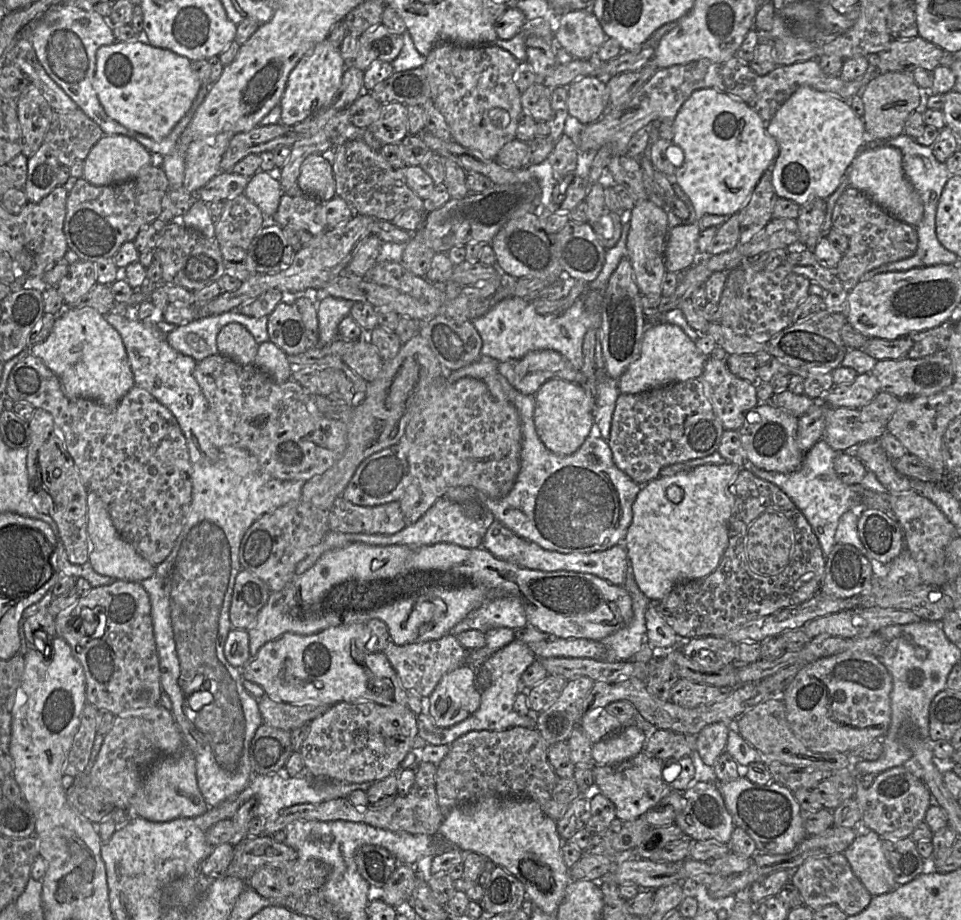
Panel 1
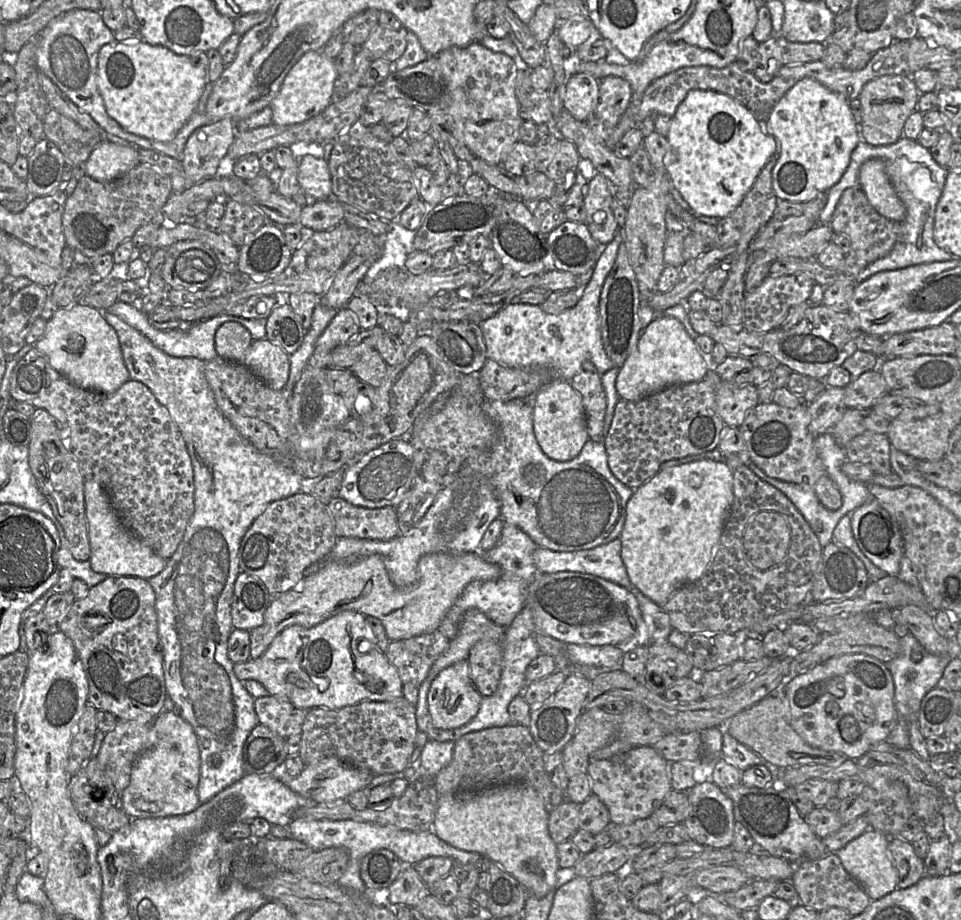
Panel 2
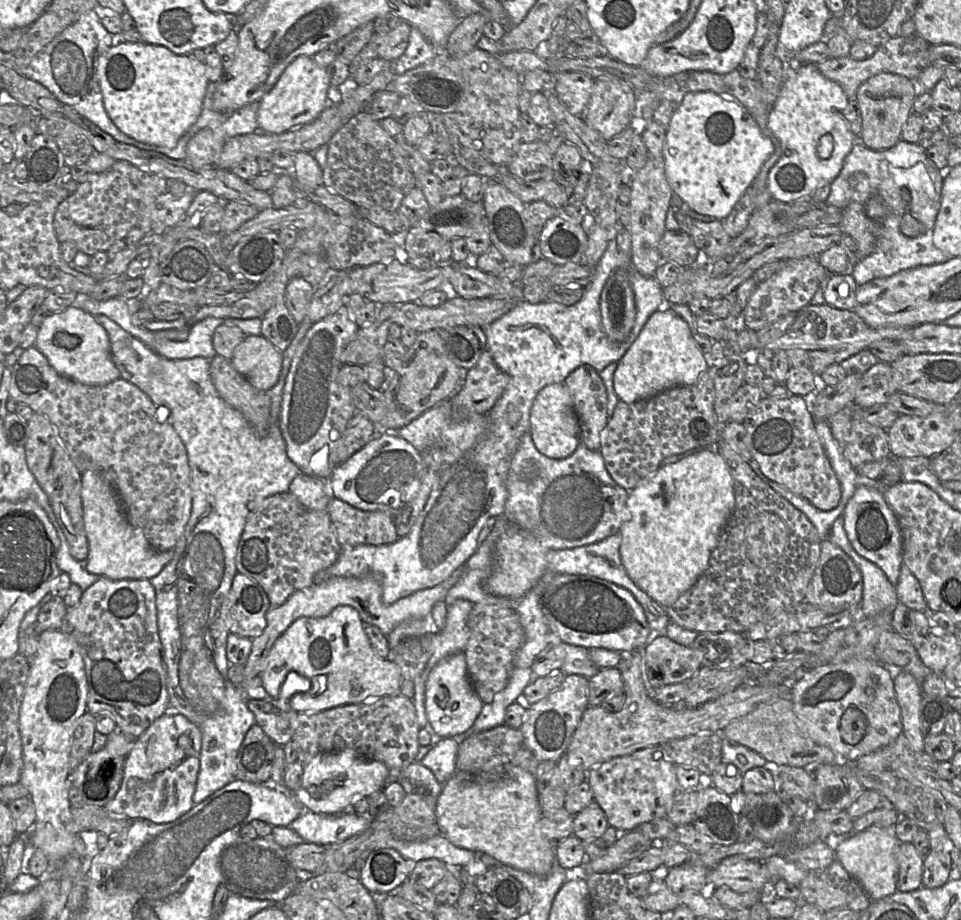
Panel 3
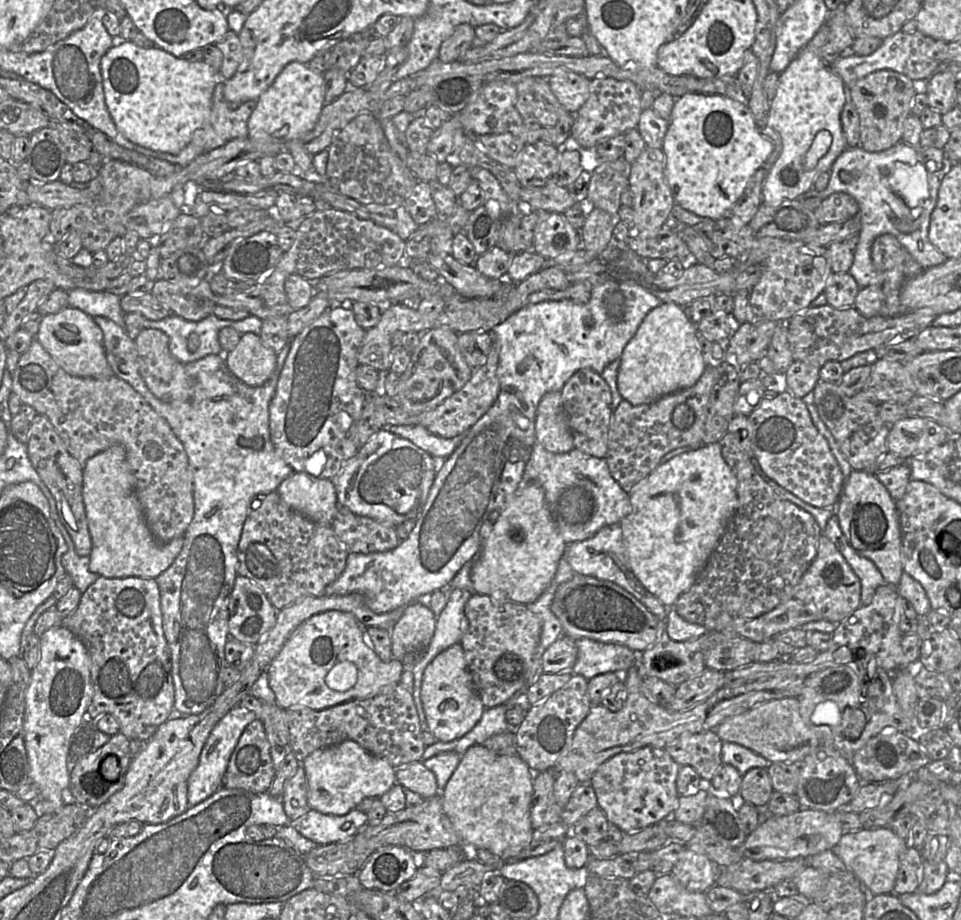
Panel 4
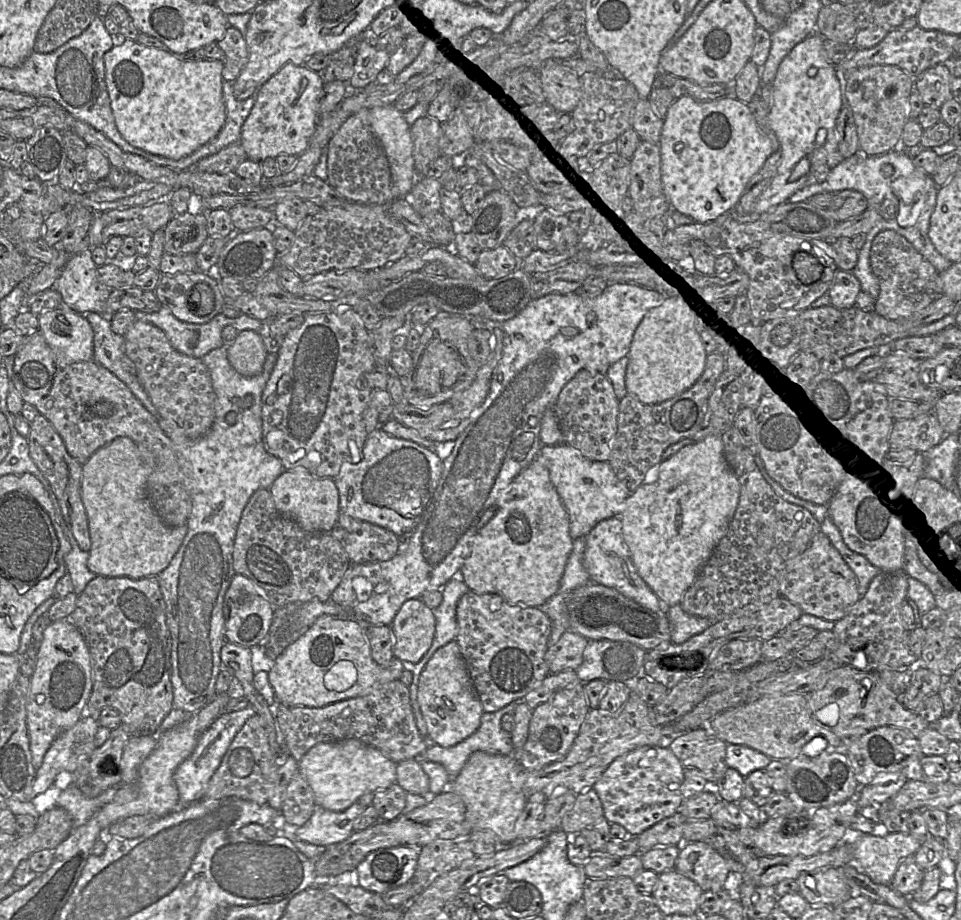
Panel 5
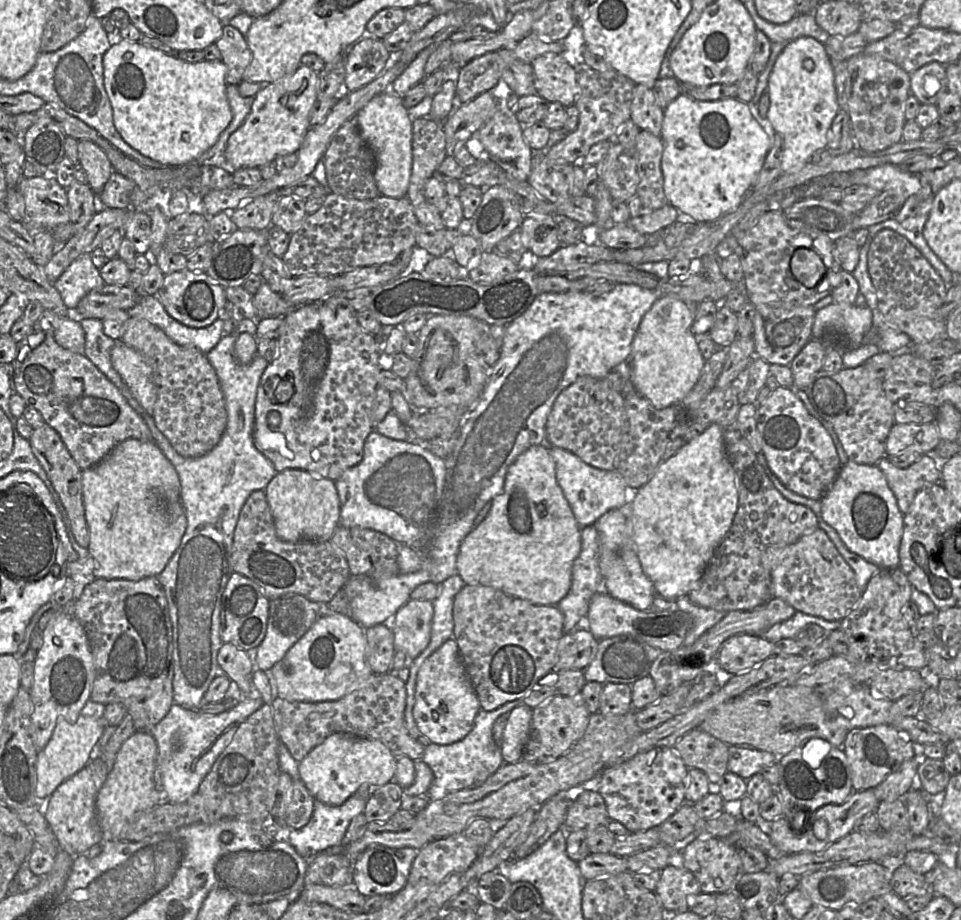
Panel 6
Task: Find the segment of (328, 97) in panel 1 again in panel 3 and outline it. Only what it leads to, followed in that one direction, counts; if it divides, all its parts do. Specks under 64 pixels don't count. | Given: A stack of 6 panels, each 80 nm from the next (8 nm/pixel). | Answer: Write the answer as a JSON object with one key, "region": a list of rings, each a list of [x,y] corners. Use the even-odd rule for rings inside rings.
{"region":[[[310,56],[295,58],[275,86],[258,102],[258,130],[269,134],[282,134],[313,122],[328,107],[329,87],[326,68],[318,66]]]}

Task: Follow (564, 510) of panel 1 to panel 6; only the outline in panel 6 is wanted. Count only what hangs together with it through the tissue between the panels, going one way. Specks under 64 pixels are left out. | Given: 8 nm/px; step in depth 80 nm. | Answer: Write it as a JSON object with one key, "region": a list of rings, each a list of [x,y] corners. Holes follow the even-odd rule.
{"region":[[[549,446],[555,462],[556,480],[561,488],[578,525],[592,525],[604,513],[619,509],[625,504],[626,482],[615,470],[602,470],[583,462],[578,456],[562,448]]]}

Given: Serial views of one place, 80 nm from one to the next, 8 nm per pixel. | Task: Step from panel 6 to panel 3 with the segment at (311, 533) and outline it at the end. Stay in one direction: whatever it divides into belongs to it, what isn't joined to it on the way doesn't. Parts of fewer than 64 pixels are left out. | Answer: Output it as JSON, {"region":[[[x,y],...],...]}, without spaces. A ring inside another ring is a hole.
{"region":[[[299,473],[291,482],[288,492],[293,494],[305,507],[325,511],[327,509],[328,503],[333,496],[330,494],[330,480],[325,482],[325,480],[317,478],[315,476],[309,476],[304,473]]]}

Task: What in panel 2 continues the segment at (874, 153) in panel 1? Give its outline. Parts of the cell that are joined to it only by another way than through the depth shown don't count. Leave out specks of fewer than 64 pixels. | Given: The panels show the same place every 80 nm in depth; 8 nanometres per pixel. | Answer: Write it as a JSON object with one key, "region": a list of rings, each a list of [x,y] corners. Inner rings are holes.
{"region":[[[871,159],[861,166],[859,187],[880,215],[899,223],[905,219],[906,208],[889,180],[882,160]]]}

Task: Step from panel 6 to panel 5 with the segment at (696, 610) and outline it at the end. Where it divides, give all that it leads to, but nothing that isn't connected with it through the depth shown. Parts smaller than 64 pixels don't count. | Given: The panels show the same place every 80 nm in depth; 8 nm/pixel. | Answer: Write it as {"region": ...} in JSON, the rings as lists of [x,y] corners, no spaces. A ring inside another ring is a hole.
{"region":[[[680,604],[668,608],[666,614],[670,622],[671,642],[674,644],[685,643],[713,624],[710,619],[687,614]]]}

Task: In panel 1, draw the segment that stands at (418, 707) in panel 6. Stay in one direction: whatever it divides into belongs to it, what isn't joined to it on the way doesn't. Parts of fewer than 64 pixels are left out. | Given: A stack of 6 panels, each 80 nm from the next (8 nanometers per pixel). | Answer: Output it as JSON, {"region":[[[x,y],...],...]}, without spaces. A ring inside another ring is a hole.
{"region":[[[468,664],[445,674],[429,696],[429,714],[434,723],[442,728],[462,722],[479,705],[476,671]]]}

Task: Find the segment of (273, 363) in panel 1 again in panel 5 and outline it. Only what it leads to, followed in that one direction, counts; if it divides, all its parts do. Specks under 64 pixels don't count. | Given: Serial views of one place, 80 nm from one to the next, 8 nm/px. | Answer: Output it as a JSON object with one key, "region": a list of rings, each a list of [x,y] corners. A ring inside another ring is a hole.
{"region":[[[254,331],[238,332],[227,349],[231,366],[246,377],[256,376],[262,372],[267,355],[259,334]]]}

